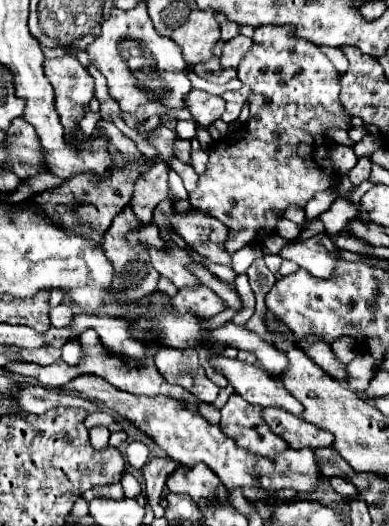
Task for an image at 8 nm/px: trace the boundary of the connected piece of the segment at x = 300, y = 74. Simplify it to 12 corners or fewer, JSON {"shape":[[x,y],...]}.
{"shape":[[290,25],[236,67],[250,117],[190,193],[228,255],[334,185],[338,71]]}

